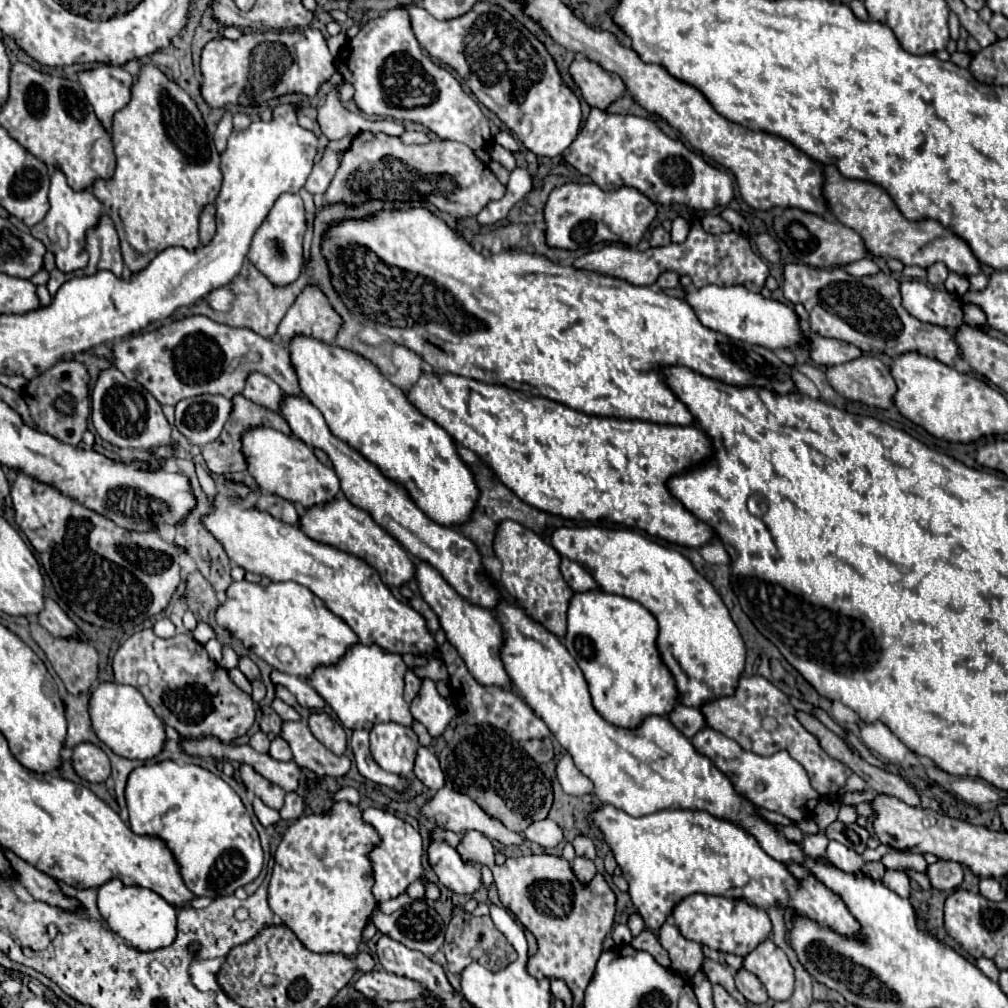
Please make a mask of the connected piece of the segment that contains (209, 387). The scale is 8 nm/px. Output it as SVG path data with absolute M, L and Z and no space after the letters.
M185 316L181 320L175 320L171 324L165 324L151 332L131 334L127 338L115 340L111 344L113 352L113 366L119 368L127 378L137 380L145 390L149 390L161 404L177 404L183 398L199 396L199 394L221 394L225 398L233 398L235 394L243 392L245 380L251 372L261 372L269 376L285 394L301 396L295 370L289 362L289 352L283 344L277 344L273 340L267 340L253 330L247 328L233 328L225 324L217 324L207 316Z

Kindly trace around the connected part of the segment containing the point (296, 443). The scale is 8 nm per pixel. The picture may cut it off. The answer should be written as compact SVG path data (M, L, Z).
M267 426L247 430L247 434L243 434L243 454L247 454L247 472L263 492L277 494L289 502L301 504L303 508L329 502L341 490L335 470L321 464L311 446L295 436L279 434L279 430L271 430Z

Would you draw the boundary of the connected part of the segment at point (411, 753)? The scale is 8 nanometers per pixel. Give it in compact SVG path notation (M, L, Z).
M395 722L375 724L371 730L373 760L387 772L407 776L413 770L419 748L417 734Z

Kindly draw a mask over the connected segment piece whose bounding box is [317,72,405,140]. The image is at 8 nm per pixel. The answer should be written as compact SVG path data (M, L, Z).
M335 72L331 76L329 82L333 84L333 90L327 94L325 104L319 108L319 114L317 114L321 132L329 140L341 140L347 134L357 136L359 132L373 132L373 134L383 132L389 136L399 136L405 132L405 128L395 120L367 120L361 114L353 114L353 112L345 110L339 100L339 90L337 90L341 80L343 78L339 72Z

